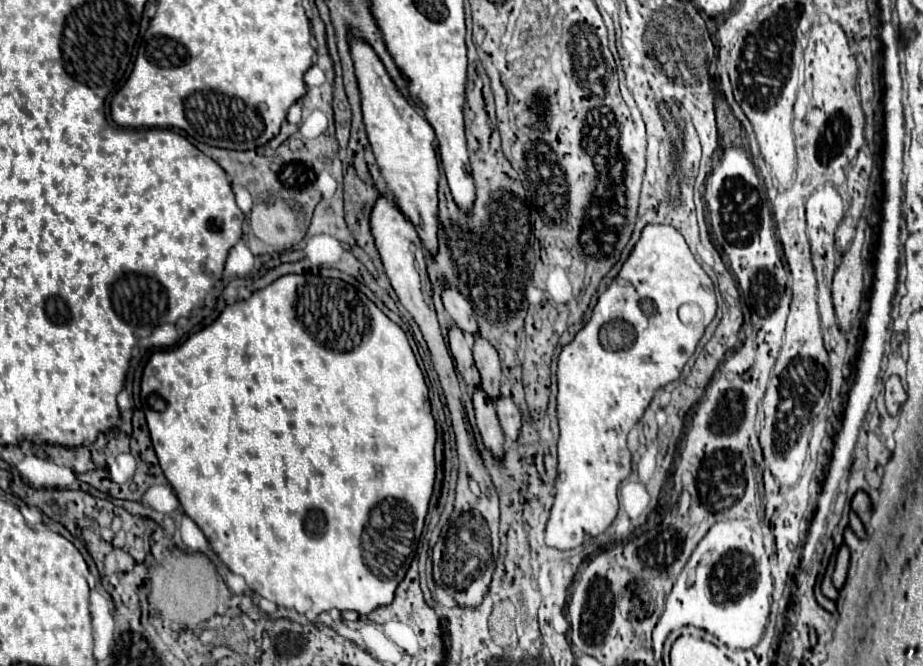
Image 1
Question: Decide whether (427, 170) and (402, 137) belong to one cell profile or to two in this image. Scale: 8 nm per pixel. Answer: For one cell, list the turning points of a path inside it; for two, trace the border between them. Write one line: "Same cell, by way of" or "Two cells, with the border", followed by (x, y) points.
Same cell, by way of (411, 161)

